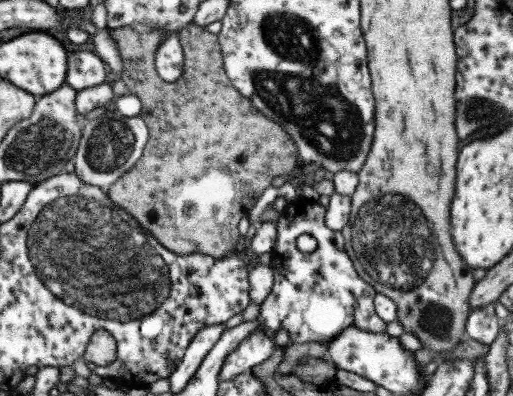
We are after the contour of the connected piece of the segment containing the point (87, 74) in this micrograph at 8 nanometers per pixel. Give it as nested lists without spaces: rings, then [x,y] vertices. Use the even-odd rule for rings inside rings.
[[[90,51],[71,52],[67,57],[67,72],[64,78],[65,85],[70,85],[76,93],[88,87],[95,87],[111,80],[108,66],[100,59],[100,56]]]

